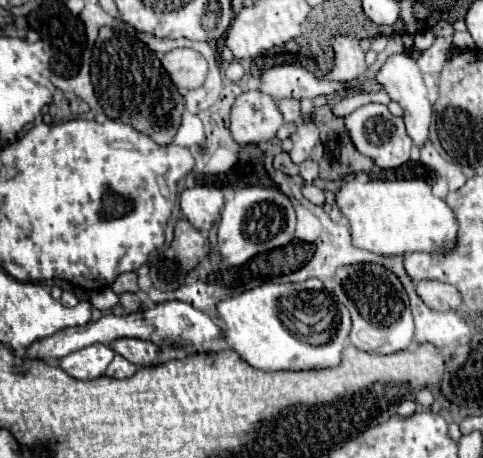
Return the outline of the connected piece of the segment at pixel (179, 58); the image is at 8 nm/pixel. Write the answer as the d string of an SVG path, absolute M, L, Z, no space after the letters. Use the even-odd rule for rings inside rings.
M177 48L167 52L161 64L179 88L199 88L205 82L207 60L191 48Z

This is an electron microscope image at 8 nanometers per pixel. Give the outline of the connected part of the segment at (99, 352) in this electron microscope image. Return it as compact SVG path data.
M93 344L93 346L81 348L79 352L67 354L63 360L59 360L59 366L77 380L91 380L105 374L113 356L115 352L109 346Z

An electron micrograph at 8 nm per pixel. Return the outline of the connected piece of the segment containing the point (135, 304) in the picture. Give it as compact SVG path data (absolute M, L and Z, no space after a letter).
M129 292L119 296L119 304L123 306L123 310L125 310L125 312L135 312L135 310L139 310L139 308L141 308L141 302L139 302L137 294L129 294Z

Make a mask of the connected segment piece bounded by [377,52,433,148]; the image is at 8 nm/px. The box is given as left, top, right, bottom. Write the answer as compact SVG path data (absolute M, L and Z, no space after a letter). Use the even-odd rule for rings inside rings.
M405 52L391 56L383 64L383 68L379 70L377 82L383 84L385 92L391 96L391 100L395 100L403 108L407 134L411 136L413 144L417 148L421 148L429 140L429 124L431 124L431 116L433 116L433 106L431 106L431 102L427 98L427 88L423 84L423 76L421 76L421 70L417 68L415 60L409 54L405 54Z

